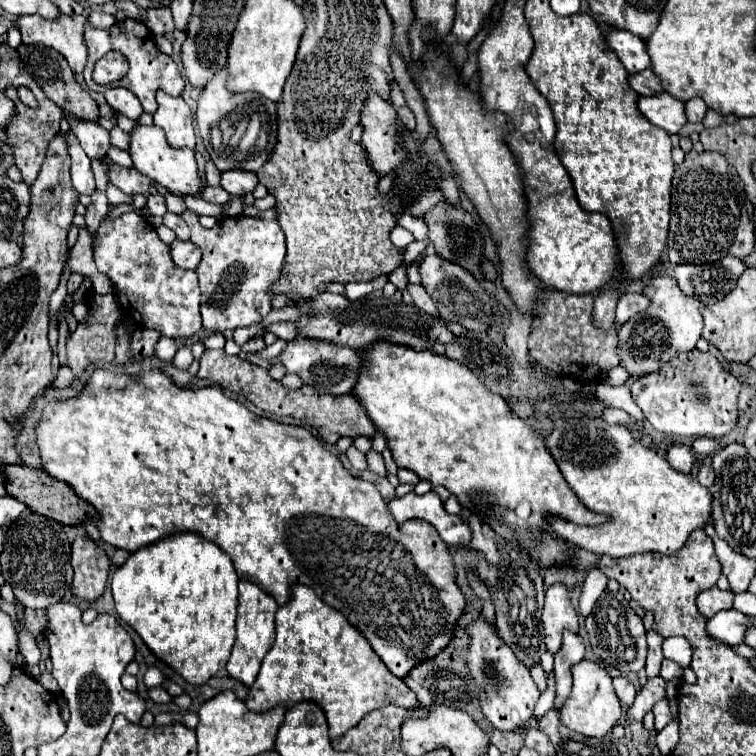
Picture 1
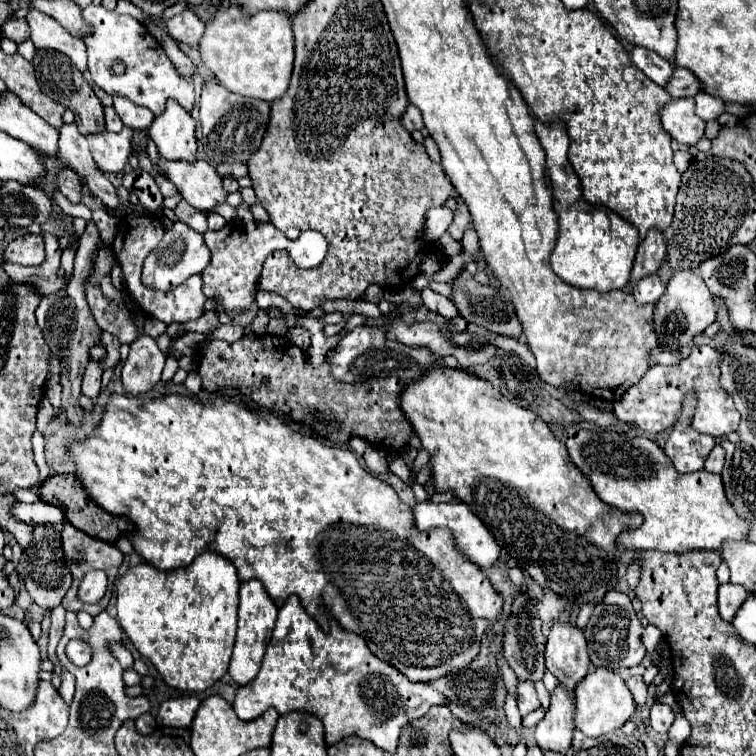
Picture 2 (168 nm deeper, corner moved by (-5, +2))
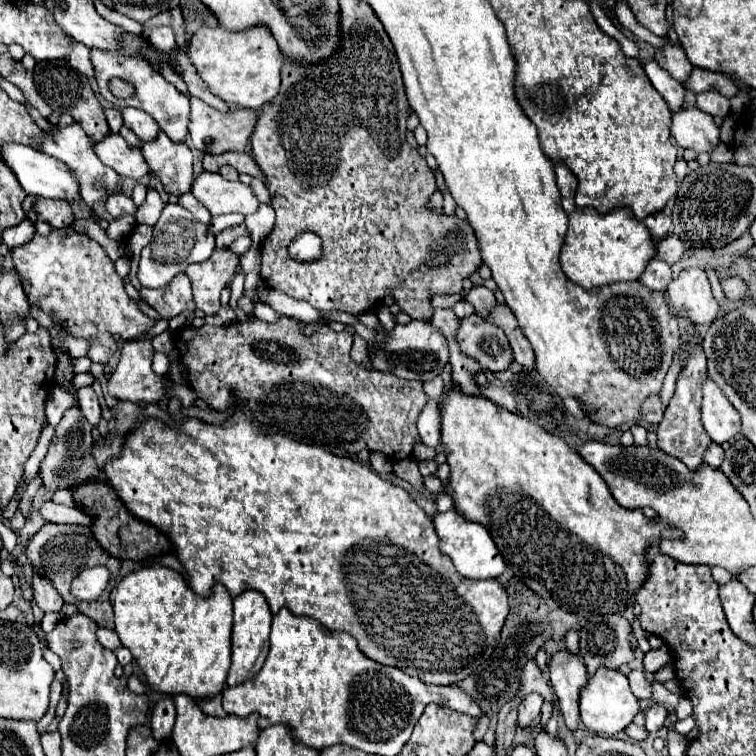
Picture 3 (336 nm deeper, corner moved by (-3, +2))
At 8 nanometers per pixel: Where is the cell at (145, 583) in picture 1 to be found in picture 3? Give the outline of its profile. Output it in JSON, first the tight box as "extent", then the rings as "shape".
{"extent":[113,566,231,700],"shape":[[[145,566],[125,576],[113,596],[115,632],[125,648],[131,650],[147,684],[163,694],[187,694],[193,700],[215,698],[223,692],[223,684],[231,664],[231,596],[223,586],[215,586],[209,598],[195,594],[179,572],[165,566]]]}

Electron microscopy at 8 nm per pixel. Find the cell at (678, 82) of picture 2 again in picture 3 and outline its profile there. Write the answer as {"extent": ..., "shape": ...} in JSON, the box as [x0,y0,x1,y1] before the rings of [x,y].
{"extent":[685,68,739,98],"shape":[[[693,68],[691,72],[691,78],[687,80],[685,84],[687,90],[699,94],[699,92],[707,92],[707,90],[715,90],[727,98],[733,98],[739,90],[737,86],[721,72],[709,72],[709,70],[703,70],[703,68]]]}

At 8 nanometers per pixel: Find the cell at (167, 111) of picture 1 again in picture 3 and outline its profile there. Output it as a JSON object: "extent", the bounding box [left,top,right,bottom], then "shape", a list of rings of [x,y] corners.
{"extent":[141,132,193,196],"shape":[[[159,132],[157,140],[143,144],[141,150],[151,172],[159,177],[167,194],[181,196],[189,192],[193,178],[193,156],[185,144],[175,144]]]}

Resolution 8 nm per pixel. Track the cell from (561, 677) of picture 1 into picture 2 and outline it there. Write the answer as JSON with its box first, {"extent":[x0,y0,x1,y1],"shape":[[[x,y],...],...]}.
{"extent":[535,684,575,754],"shape":[[[559,684],[551,694],[551,706],[545,718],[535,728],[537,746],[543,750],[555,750],[565,754],[571,746],[573,736],[573,710],[575,710],[575,696]]]}

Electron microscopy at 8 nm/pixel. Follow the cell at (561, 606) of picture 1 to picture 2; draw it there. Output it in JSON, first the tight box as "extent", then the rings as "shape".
{"extent":[545,622,591,692],"shape":[[[555,622],[545,646],[545,664],[573,692],[591,666],[583,630],[571,622]]]}

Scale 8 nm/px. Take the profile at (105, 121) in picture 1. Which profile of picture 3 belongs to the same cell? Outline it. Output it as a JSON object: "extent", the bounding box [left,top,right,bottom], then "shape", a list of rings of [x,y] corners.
{"extent":[105,108,123,132],"shape":[[[109,108],[109,110],[105,110],[105,116],[107,116],[107,122],[109,122],[109,126],[111,126],[111,132],[117,132],[117,130],[123,126],[121,110],[117,110],[117,108]]]}

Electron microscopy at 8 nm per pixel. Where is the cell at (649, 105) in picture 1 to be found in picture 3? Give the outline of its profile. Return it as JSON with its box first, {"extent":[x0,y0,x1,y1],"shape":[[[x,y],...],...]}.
{"extent":[671,108,721,152],"shape":[[[685,108],[673,114],[671,136],[677,146],[691,148],[699,152],[713,152],[713,148],[721,142],[719,126],[715,124],[711,114],[705,114],[697,108]]]}

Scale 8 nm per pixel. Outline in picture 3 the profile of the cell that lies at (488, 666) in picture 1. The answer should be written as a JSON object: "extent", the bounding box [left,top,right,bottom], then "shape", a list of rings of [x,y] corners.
{"extent":[517,694,543,730],"shape":[[[527,694],[523,698],[523,702],[519,704],[519,716],[517,716],[517,728],[519,730],[525,730],[531,726],[531,722],[541,712],[541,704],[543,704],[543,698],[539,694]]]}

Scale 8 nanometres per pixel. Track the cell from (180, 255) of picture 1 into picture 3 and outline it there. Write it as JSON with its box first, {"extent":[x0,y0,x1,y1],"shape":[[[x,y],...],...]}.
{"extent":[139,204,215,288],"shape":[[[167,204],[153,230],[153,240],[143,248],[139,260],[139,280],[147,288],[169,284],[177,272],[183,272],[193,262],[207,260],[215,250],[215,236],[209,232],[209,228],[197,222],[197,218],[193,218],[193,214],[179,204]]]}

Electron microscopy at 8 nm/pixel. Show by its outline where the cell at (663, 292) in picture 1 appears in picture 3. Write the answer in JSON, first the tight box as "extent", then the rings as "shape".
{"extent":[667,268,719,324],"shape":[[[701,268],[683,270],[673,278],[667,296],[669,302],[677,306],[677,312],[695,324],[711,324],[719,312],[707,274]]]}

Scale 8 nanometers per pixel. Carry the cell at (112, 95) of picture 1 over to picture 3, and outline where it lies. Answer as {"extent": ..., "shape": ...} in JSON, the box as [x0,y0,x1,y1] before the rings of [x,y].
{"extent":[121,108,159,144],"shape":[[[123,108],[121,112],[123,112],[125,126],[137,134],[141,144],[153,142],[153,138],[157,138],[159,126],[157,126],[157,122],[153,122],[153,118],[149,118],[149,114],[145,114],[137,108]]]}

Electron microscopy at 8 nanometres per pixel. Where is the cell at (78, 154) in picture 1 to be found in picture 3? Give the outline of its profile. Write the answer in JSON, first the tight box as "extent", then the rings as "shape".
{"extent":[107,192,137,218],"shape":[[[115,192],[115,194],[111,194],[107,198],[107,210],[111,212],[111,216],[117,218],[117,216],[123,216],[123,214],[135,214],[137,212],[137,206],[123,192]]]}

